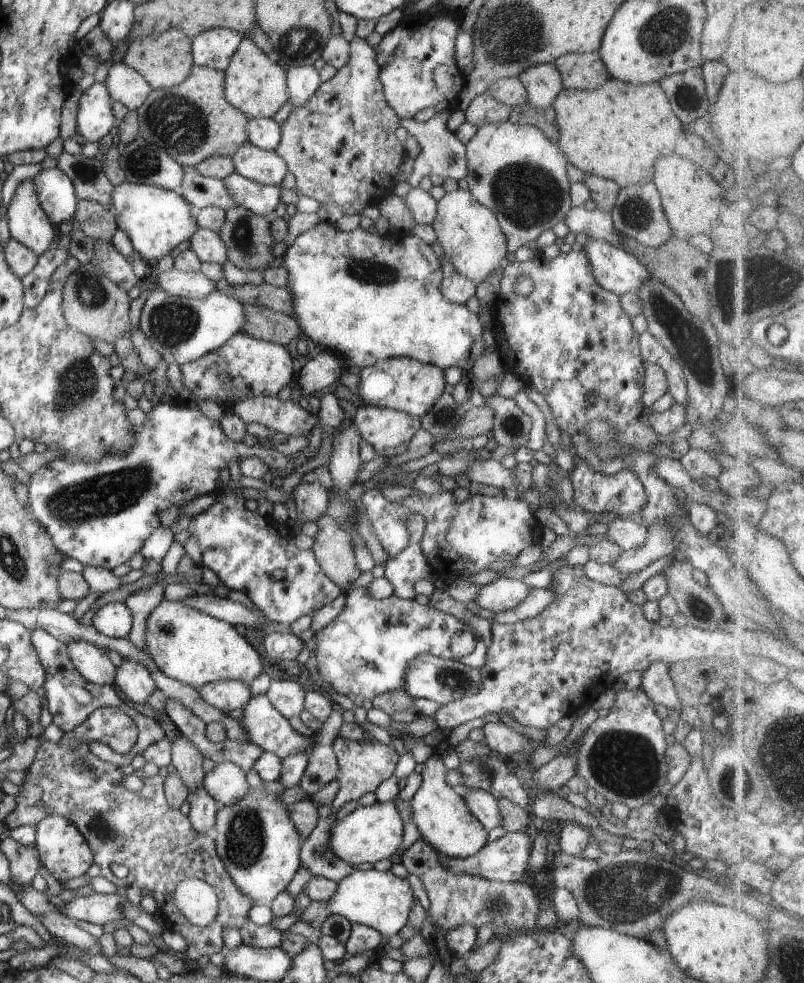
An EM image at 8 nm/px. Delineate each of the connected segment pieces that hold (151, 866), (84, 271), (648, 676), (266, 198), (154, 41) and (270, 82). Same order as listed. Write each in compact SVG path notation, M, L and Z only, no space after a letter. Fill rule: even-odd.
M99 708L95 710L86 718L86 720L80 725L74 728L74 730L68 732L62 732L60 742L54 744L54 742L48 742L46 738L39 738L40 744L38 745L35 758L25 771L25 778L23 783L18 786L19 795L16 796L16 807L14 810L6 816L3 824L7 825L10 830L22 825L38 824L43 818L48 815L58 815L62 818L69 820L79 831L86 842L92 854L94 854L94 862L101 868L101 876L113 882L117 887L138 886L140 890L148 890L152 897L157 902L157 906L162 911L167 911L170 908L174 889L182 880L186 878L198 878L213 886L217 891L219 898L218 914L216 920L210 926L192 928L172 928L168 925L169 930L178 932L188 948L186 948L186 956L190 960L198 960L200 956L210 957L212 954L223 951L222 929L223 928L240 928L249 921L248 912L254 904L252 898L248 898L244 892L238 890L238 886L230 874L226 872L222 860L218 856L215 847L215 841L208 835L202 836L198 834L194 828L192 828L190 819L179 808L173 809L167 801L164 780L160 774L149 778L142 778L144 786L137 792L131 792L127 790L122 784L123 774L119 767L115 764L103 761L99 759L95 754L90 752L89 742L92 741L92 726L102 726L104 722L110 722L114 724L114 720L124 720L123 712L116 710L116 708ZM76 736L90 736L86 740L80 742L78 748L72 748L70 746L69 739ZM76 760L84 762L84 766L88 768L88 772L82 772L78 766L76 766ZM114 864L120 864L120 866L126 866L128 868L128 875L125 878L118 878L112 872L112 866Z
M80 263L64 282L62 308L66 322L73 329L83 332L91 339L101 338L113 344L122 334L130 331L130 296L96 266Z
M654 662L641 674L640 688L648 694L648 698L654 704L663 704L669 710L675 710L682 714L681 701L675 689L670 673L669 664L666 662Z
M236 172L224 178L223 181L226 188L230 190L236 206L254 212L256 216L268 218L274 214L278 202L288 198L288 193L282 186L264 186Z
M170 29L162 34L132 40L128 44L123 62L126 66L130 66L132 70L141 74L153 89L176 86L190 76L190 71L194 66L191 39L180 29Z
M244 37L225 70L225 98L249 119L273 117L289 100L285 72L252 39Z

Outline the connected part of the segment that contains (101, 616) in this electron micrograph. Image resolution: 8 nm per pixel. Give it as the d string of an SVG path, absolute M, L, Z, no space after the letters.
M110 602L96 610L92 618L92 626L98 632L115 639L126 639L132 625L132 610L124 602Z

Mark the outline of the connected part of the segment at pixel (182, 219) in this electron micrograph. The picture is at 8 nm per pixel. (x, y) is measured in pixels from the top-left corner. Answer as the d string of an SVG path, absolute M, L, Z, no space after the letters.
M124 182L114 186L112 191L111 211L115 214L117 230L122 230L127 234L133 250L142 256L143 261L146 260L148 262L164 258L175 246L190 240L192 235L198 230L199 226L195 219L195 213L190 211L192 210L192 205L190 205L179 191L164 190L152 185Z

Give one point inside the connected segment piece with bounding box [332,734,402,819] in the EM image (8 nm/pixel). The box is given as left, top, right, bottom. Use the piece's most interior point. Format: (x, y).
(363, 766)

